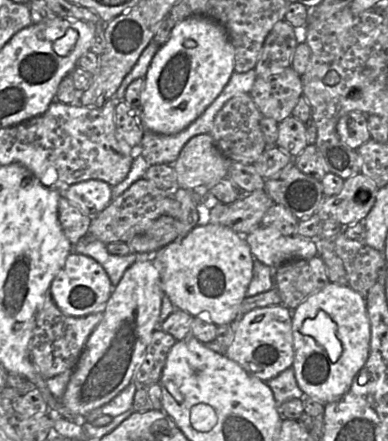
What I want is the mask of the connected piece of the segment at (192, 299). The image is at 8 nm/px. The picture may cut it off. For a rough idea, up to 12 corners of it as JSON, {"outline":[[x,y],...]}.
{"outline":[[201,223],[152,256],[175,309],[234,323],[253,276],[243,235]]}

